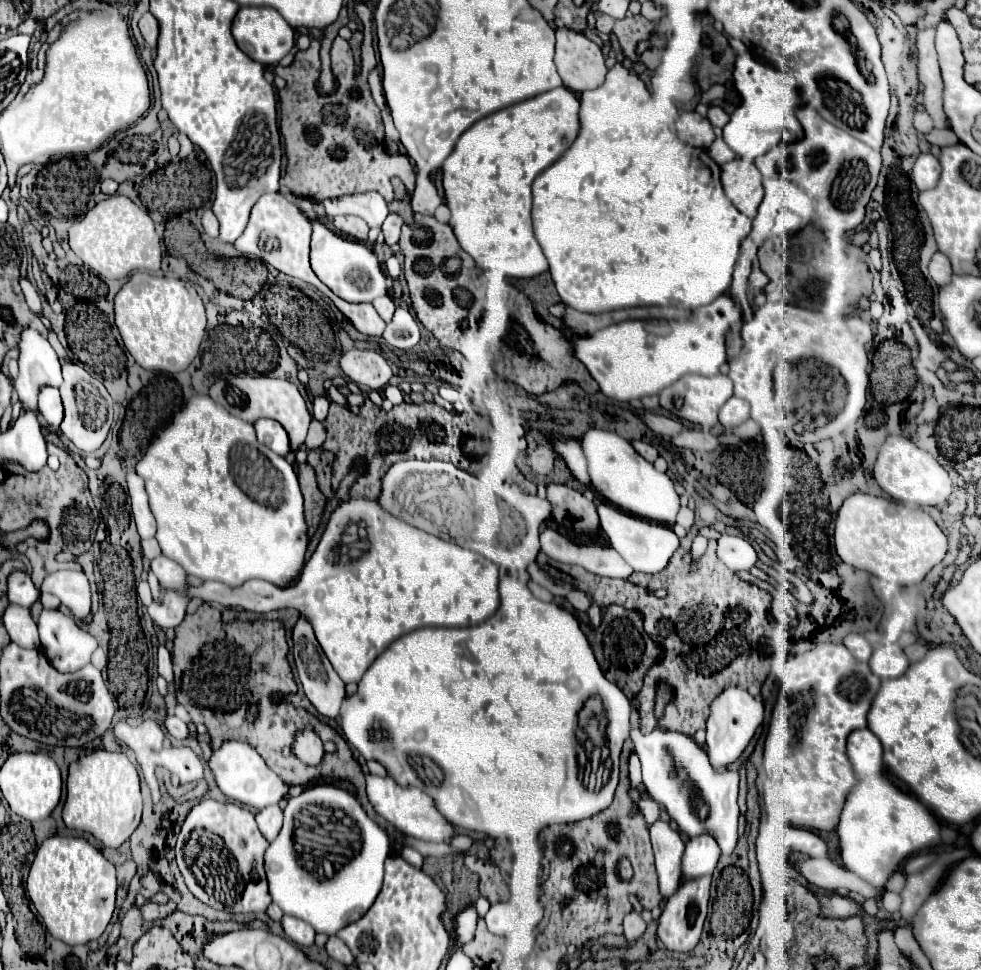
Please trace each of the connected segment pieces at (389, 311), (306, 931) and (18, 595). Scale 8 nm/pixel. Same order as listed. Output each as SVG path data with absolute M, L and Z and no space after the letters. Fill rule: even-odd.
M382 296L382 298L376 298L374 302L374 308L376 308L376 312L382 316L382 320L386 320L386 322L390 322L390 318L392 318L392 314L394 314L394 302L392 302L392 298L390 296Z
M284 916L282 918L282 928L286 932L286 936L296 942L298 946L312 946L314 944L314 928L310 924L306 924L304 920L300 918L294 918L294 916Z
M12 572L8 578L8 600L16 602L20 606L30 608L38 600L40 592L32 584L30 576L26 572Z

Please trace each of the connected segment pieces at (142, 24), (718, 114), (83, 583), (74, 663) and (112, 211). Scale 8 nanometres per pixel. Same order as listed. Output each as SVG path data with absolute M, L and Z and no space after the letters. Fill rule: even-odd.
M146 12L146 14L140 18L138 28L140 28L142 38L146 40L146 44L148 44L150 48L156 48L156 40L158 40L158 20L156 20L150 12Z
M710 106L708 108L708 120L712 122L714 128L724 128L724 124L728 122L728 114L718 106Z
M82 570L52 572L44 578L40 590L58 596L62 606L78 620L84 620L90 614L90 584Z
M42 608L38 634L46 658L50 658L50 664L62 672L76 672L86 666L98 646L92 634L82 630L72 616L58 608Z
M110 196L98 202L70 228L70 248L96 276L126 278L132 270L160 270L160 238L146 210L126 196Z

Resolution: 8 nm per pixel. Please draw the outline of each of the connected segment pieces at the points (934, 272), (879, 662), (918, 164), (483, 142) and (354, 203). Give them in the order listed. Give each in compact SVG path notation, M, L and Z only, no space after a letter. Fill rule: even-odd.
M936 252L930 260L930 278L942 286L946 282L952 280L952 264L948 260L948 256L944 256L942 252Z
M886 644L872 652L870 668L880 678L898 678L906 672L908 658L898 644Z
M920 154L914 162L914 184L918 186L918 190L930 190L938 184L940 178L940 162L936 156L928 154Z
M556 88L556 90L550 90L542 96L536 96L532 100L526 100L526 102L520 102L520 104L514 104L514 106L508 106L504 110L498 110L482 120L478 120L474 126L470 126L470 130L466 130L466 134L462 134L462 138L456 142L452 154L446 158L444 166L442 166L442 182L444 182L444 196L446 196L446 206L450 208L450 226L454 230L454 236L458 238L460 246L464 252L468 252L476 264L482 268L482 270L494 270L494 272L502 272L506 276L512 276L512 278L532 278L532 276L538 276L542 272L548 270L548 262L546 262L546 256L534 236L534 230L532 230L532 216L530 216L530 210L532 210L532 192L530 192L530 186L534 182L534 178L544 172L548 166L552 166L572 144L574 140L578 138L578 132L580 132L580 116L578 116L578 110L580 110L580 100L578 96L568 90L568 88Z
M375 191L344 195L336 199L326 199L321 203L330 218L355 215L368 222L370 227L381 227L389 214L387 202Z

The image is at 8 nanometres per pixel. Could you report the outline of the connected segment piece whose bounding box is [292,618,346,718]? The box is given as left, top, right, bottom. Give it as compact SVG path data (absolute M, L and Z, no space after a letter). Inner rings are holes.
M300 618L298 624L294 626L292 640L294 640L294 662L298 668L298 678L302 682L306 698L312 702L312 706L316 708L318 714L322 714L326 718L336 718L340 714L340 706L346 696L346 684L340 680L340 676L334 672L332 664L324 656L322 648L318 646L318 642L314 638L312 626L306 622L306 618Z

